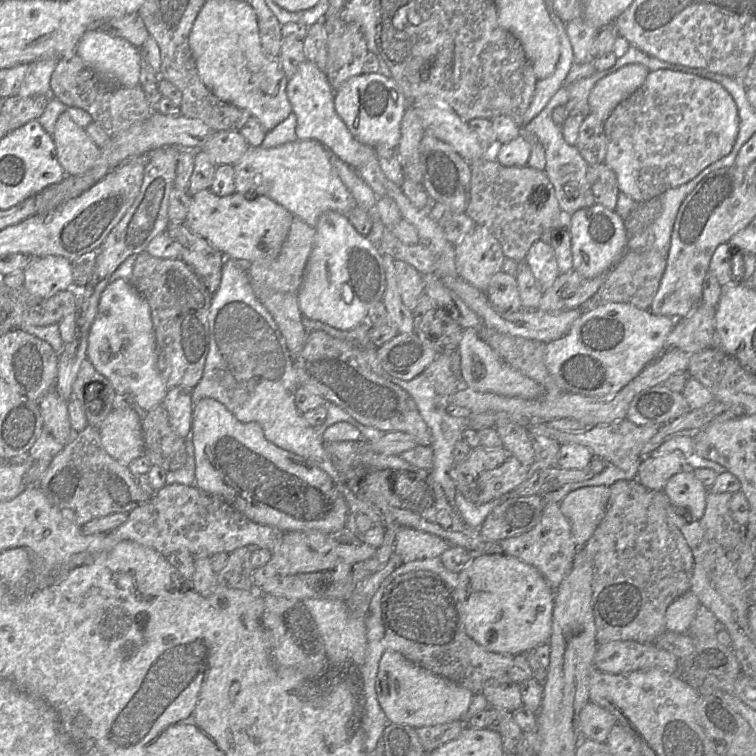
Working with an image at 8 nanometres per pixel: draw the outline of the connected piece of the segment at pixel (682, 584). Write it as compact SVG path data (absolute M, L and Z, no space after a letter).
M637 479L618 480L610 487L604 516L583 549L594 566L592 607L598 644L615 640L654 642L664 628L668 606L689 590L689 580L674 536L666 523L670 501L662 491L649 490Z

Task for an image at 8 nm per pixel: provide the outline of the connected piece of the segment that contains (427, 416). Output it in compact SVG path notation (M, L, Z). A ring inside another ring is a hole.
M424 372L409 381L400 380L398 378L392 378L391 380L410 394L415 401L422 419L431 430L432 443L430 447L433 450L433 467L430 473L433 479L441 485L449 503L454 507L457 489L450 476L450 471L454 466L453 450L455 444L458 441L462 441L462 433L468 428L469 419L453 417L446 412L445 399L436 393L434 387L424 375Z

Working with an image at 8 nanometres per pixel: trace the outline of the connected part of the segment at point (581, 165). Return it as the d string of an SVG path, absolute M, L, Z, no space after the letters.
M562 85L545 108L529 123L522 126L521 136L535 135L545 152L545 173L551 182L560 210L573 214L575 211L594 205L594 197L586 179L587 162L575 145L569 145L563 138L562 128L552 120L552 111L557 106L565 106L569 101L568 87Z

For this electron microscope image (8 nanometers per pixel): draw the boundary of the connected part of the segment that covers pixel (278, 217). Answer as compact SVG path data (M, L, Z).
M207 189L191 196L184 224L226 258L252 263L256 260L274 260L278 256L293 218L288 210L268 197L246 199L236 192L228 196L217 196Z

